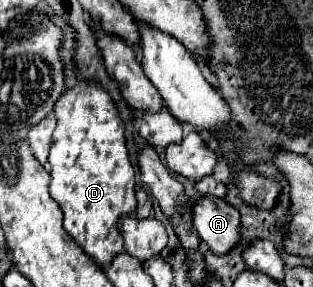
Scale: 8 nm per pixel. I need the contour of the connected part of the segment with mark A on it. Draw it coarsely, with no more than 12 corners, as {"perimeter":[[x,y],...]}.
{"perimeter":[[222,198],[192,200],[196,232],[216,256],[242,240],[240,212]]}

